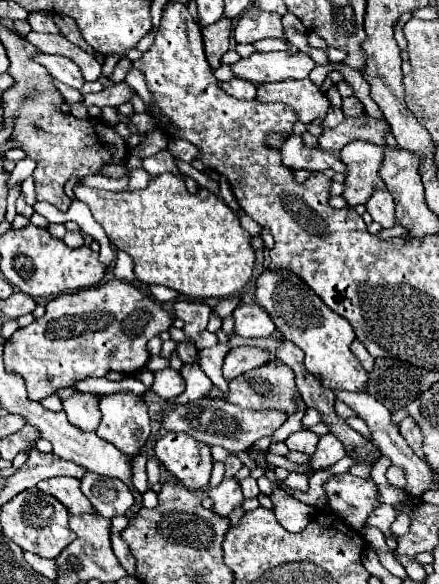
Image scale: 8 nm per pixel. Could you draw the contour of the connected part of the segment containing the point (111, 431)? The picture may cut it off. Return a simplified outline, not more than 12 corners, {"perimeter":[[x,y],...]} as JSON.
{"perimeter":[[103,395],[97,435],[133,459],[147,445],[143,397]]}

